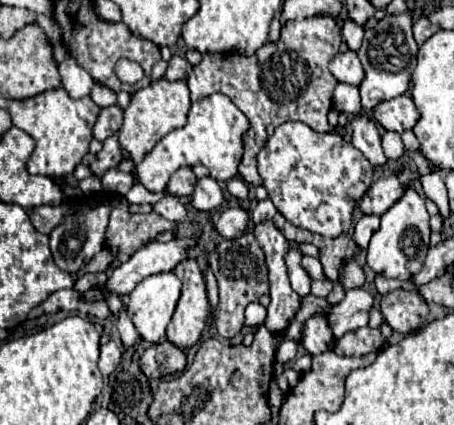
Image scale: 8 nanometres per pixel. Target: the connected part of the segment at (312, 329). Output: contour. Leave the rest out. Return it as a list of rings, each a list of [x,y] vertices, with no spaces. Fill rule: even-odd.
[[[315,315],[305,323],[301,343],[311,355],[319,355],[323,351],[329,351],[335,345],[335,339],[333,339],[333,333],[327,325],[325,315]]]

